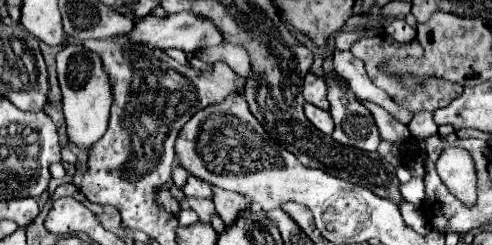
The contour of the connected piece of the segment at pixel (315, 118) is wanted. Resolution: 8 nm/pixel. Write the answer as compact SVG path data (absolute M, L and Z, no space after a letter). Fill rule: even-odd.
M306 103L306 105L304 105L304 113L306 113L306 117L310 119L310 123L312 123L316 129L320 129L320 131L326 133L326 135L332 135L332 131L334 131L334 121L332 121L332 117L330 117L328 111L322 111L322 109L314 107L312 103Z

